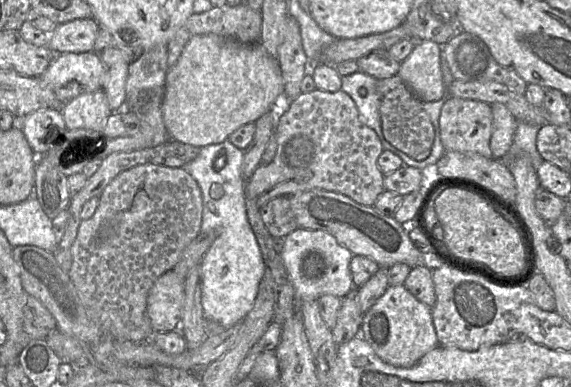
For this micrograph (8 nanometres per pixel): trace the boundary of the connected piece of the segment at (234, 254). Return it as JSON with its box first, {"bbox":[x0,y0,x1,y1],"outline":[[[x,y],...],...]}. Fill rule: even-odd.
{"bbox":[182,139,266,329],"outline":[[[226,139],[222,143],[201,147],[198,156],[182,167],[195,179],[202,193],[203,211],[200,233],[215,234],[212,245],[200,261],[203,313],[206,320],[218,323],[225,329],[238,326],[251,311],[266,269],[262,252],[246,214],[246,181],[242,176],[243,159],[244,151]],[[212,184],[222,186],[224,195],[220,199],[212,199],[210,195]]]}

